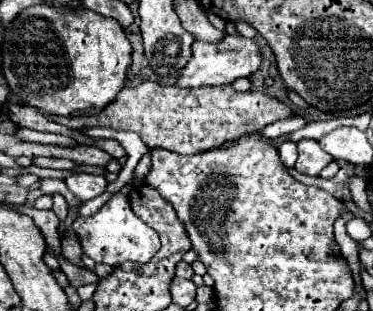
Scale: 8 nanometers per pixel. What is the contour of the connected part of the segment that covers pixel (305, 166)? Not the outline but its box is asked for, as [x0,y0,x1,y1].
[295,139,333,175]

